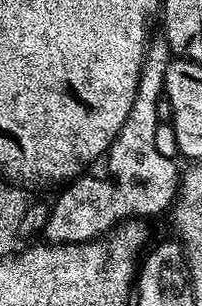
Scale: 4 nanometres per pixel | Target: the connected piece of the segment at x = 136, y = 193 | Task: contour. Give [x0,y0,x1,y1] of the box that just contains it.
[45,34,181,244]

